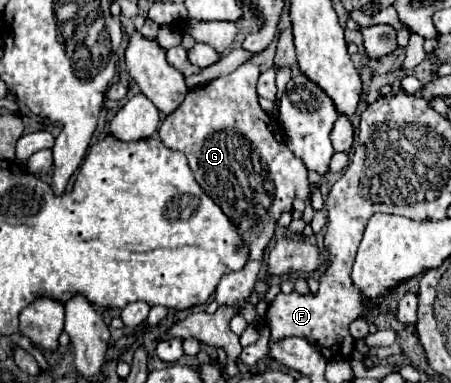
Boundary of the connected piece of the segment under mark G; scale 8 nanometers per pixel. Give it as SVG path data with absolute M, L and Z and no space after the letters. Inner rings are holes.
M244 63L226 77L190 89L180 107L168 115L158 129L166 147L182 151L188 157L198 185L224 215L228 215L248 249L248 263L240 271L224 275L214 297L218 305L240 305L242 317L256 329L260 327L260 315L246 299L252 293L280 215L292 211L292 201L296 197L310 197L316 211L324 206L320 189L312 187L308 181L304 163L284 143L280 123L258 105L258 77L258 67L254 63Z

